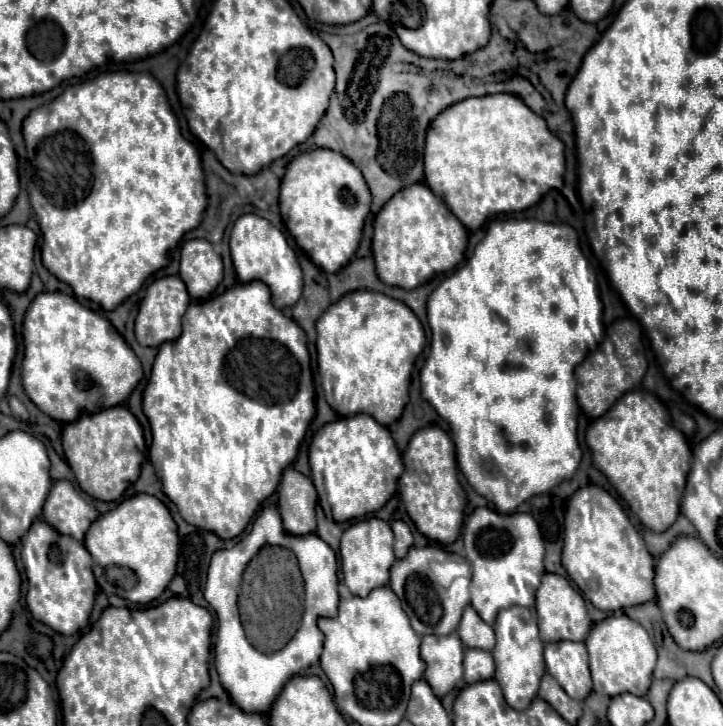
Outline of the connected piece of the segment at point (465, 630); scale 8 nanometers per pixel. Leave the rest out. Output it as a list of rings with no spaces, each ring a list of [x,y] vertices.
[[[470,605],[464,609],[462,621],[458,625],[458,637],[462,639],[462,643],[466,647],[476,647],[476,649],[484,649],[484,651],[494,649],[494,629],[492,629],[492,625],[484,623]]]

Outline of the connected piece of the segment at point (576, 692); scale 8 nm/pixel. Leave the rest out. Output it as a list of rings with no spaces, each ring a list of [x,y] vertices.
[[[556,641],[544,647],[544,661],[546,671],[574,697],[582,701],[590,689],[590,669],[588,669],[588,651],[584,643],[574,641]]]

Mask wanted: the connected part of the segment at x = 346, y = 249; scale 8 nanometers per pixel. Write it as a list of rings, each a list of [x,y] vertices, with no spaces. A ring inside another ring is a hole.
[[[314,149],[294,157],[280,185],[280,213],[286,229],[310,259],[328,273],[342,269],[356,253],[364,219],[370,213],[370,191],[362,173],[342,153]]]

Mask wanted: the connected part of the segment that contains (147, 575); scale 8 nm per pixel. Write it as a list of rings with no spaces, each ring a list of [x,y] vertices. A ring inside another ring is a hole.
[[[138,493],[122,501],[116,509],[100,515],[90,525],[84,543],[96,563],[94,575],[100,589],[132,603],[146,605],[158,599],[176,573],[180,543],[177,525],[168,507],[148,493]],[[112,579],[122,581],[112,583]]]

